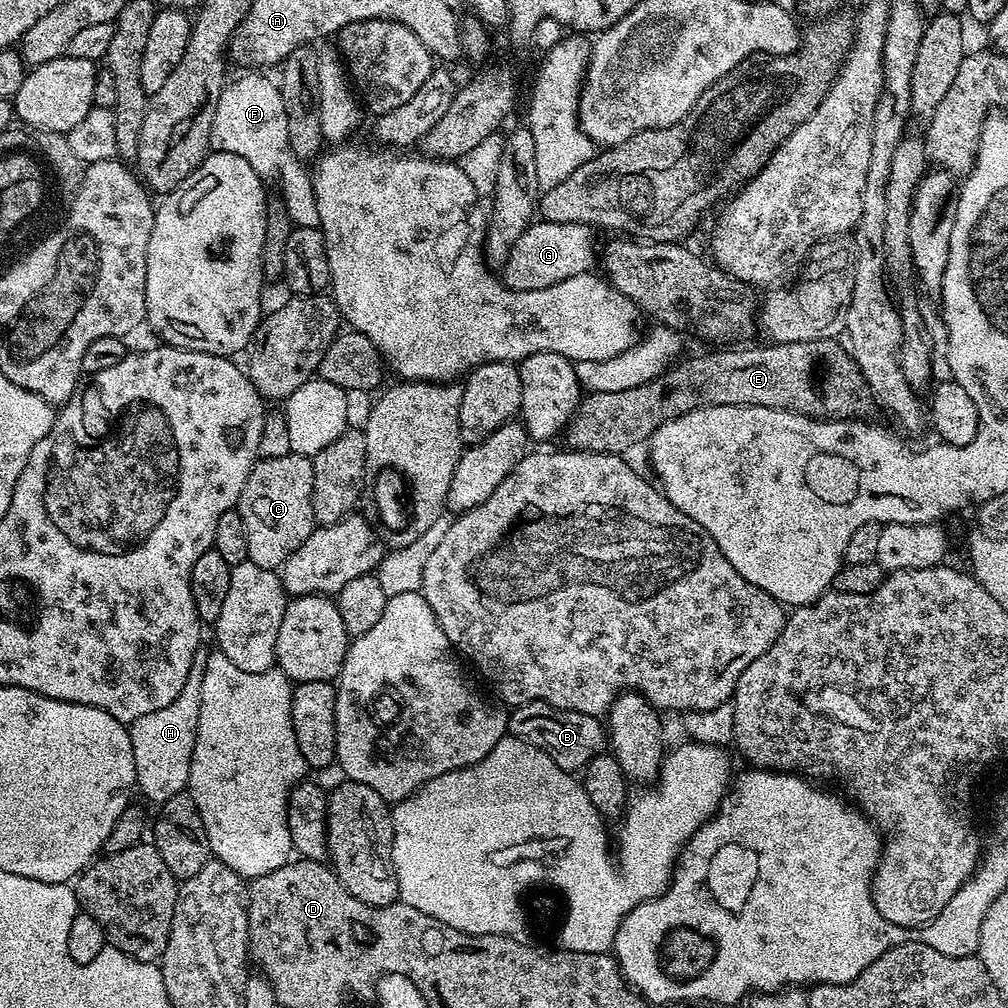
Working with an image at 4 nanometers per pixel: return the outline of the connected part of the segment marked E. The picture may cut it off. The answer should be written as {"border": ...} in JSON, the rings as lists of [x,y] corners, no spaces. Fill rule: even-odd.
{"border":[[[835,339],[789,344],[768,342],[765,343],[765,348],[724,346],[719,350],[712,350],[716,352],[704,352],[701,356],[690,357],[682,364],[677,363],[669,367],[663,376],[656,376],[642,386],[634,386],[630,390],[587,393],[581,399],[575,414],[572,415],[571,422],[568,423],[567,447],[573,452],[601,452],[611,456],[628,454],[635,444],[640,444],[643,440],[644,443],[651,441],[652,435],[667,420],[710,406],[734,406],[735,404],[766,406],[774,410],[786,410],[794,414],[811,416],[814,420],[863,417],[870,396],[868,384],[849,349],[840,343],[839,339]]]}

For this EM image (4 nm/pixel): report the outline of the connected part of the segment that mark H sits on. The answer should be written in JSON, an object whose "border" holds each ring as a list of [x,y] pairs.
{"border":[[[201,644],[192,655],[190,674],[186,683],[170,705],[144,714],[142,722],[146,732],[137,733],[139,745],[133,745],[137,789],[154,804],[167,801],[174,794],[187,789],[190,762],[193,758],[194,742],[197,738],[198,717],[201,713],[202,679],[206,670],[211,647]]]}

